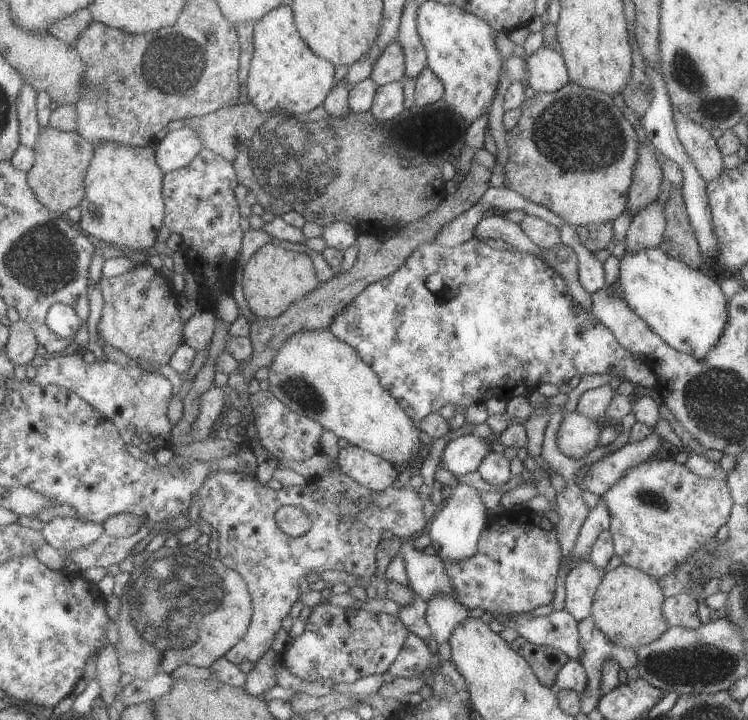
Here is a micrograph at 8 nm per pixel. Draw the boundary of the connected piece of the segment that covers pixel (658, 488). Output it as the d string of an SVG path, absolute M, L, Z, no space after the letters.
M673 460L643 461L628 468L620 478L601 497L610 518L608 529L612 534L614 553L621 558L621 564L636 568L655 580L684 563L729 518L732 498L725 479L705 479Z

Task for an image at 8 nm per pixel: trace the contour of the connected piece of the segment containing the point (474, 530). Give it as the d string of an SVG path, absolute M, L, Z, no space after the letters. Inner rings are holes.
M458 483L452 487L450 495L443 500L443 505L433 517L429 532L431 545L436 548L436 553L443 561L458 561L473 556L476 553L477 539L488 518L479 491L469 485Z

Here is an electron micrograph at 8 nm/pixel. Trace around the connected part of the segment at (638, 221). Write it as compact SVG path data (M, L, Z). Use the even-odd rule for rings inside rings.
M656 200L646 204L632 216L624 238L626 250L662 246L665 225L664 204Z

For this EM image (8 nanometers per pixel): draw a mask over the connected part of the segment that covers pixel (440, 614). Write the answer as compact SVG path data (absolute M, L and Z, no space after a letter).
M439 593L428 600L428 621L435 638L440 643L447 641L455 624L467 617L467 611L451 595Z

